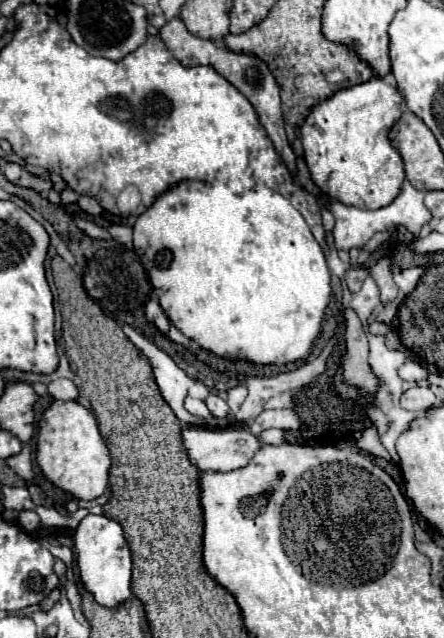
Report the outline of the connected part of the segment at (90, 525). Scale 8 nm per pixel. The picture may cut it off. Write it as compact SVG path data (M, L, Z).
M87 515L77 531L75 531L75 551L79 575L89 593L93 593L95 601L103 607L115 609L119 603L131 597L131 553L127 541L123 537L123 529L117 521L107 519L103 515Z

